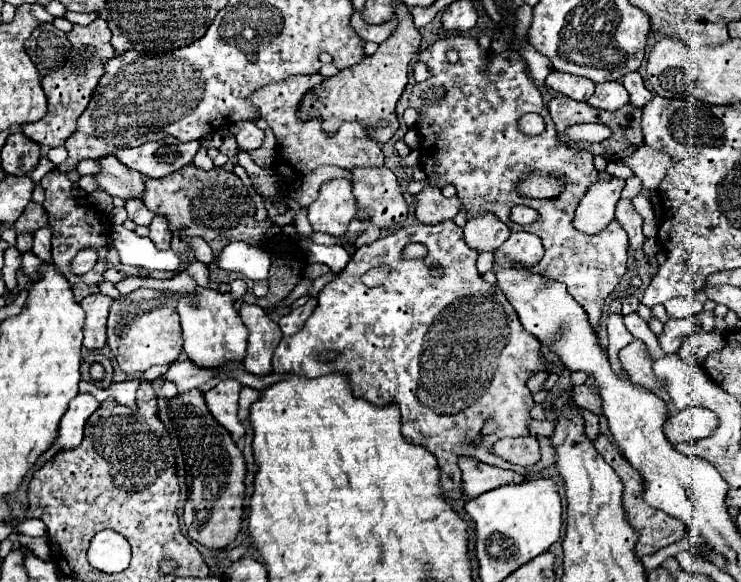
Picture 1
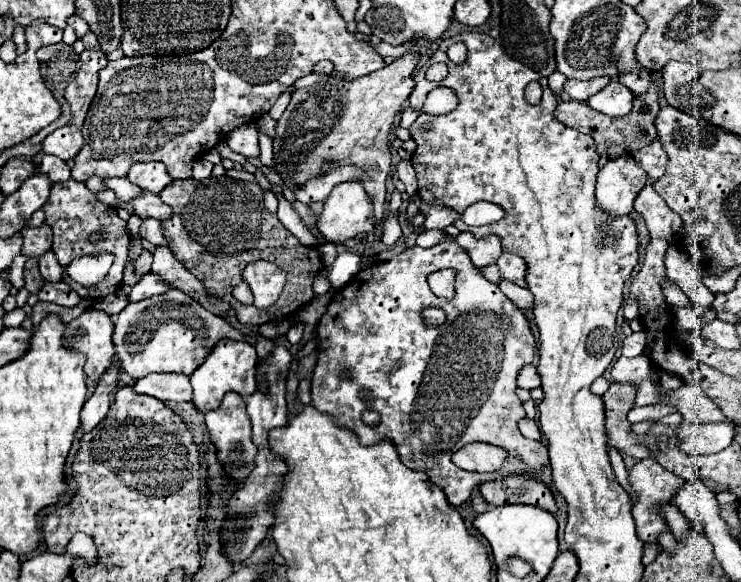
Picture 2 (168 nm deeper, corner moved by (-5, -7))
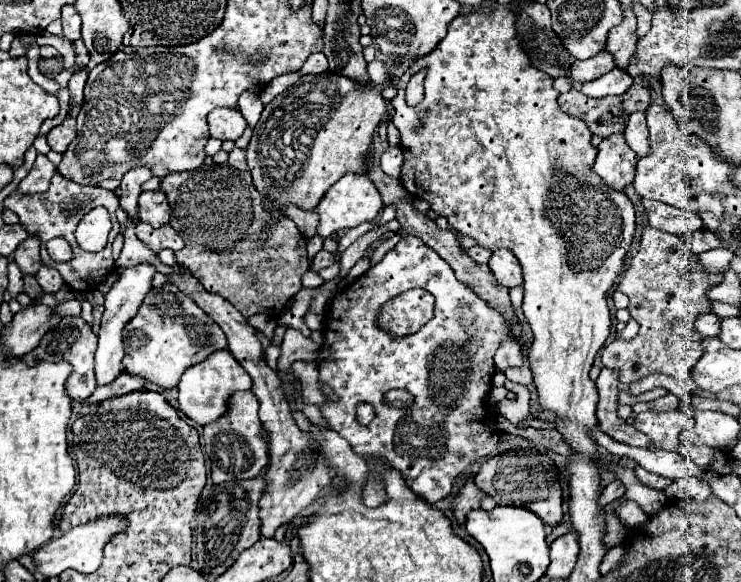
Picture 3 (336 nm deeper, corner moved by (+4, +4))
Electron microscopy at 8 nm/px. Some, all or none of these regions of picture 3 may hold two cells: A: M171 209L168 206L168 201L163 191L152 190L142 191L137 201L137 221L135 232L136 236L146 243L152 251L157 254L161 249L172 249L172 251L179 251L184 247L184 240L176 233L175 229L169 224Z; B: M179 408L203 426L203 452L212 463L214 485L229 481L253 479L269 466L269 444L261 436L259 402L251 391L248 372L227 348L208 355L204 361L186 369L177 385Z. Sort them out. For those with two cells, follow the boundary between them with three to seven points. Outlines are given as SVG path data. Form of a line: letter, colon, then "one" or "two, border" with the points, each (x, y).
A: two, border (139, 220), (146, 220), (157, 227), (164, 223), (168, 224)
B: two, border (250, 390), (236, 390), (227, 399), (223, 413), (216, 420), (203, 426)

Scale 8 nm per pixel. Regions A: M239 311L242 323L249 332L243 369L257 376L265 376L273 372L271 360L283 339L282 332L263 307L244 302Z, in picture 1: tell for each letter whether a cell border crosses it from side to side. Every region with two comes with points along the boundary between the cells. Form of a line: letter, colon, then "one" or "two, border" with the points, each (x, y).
A: one

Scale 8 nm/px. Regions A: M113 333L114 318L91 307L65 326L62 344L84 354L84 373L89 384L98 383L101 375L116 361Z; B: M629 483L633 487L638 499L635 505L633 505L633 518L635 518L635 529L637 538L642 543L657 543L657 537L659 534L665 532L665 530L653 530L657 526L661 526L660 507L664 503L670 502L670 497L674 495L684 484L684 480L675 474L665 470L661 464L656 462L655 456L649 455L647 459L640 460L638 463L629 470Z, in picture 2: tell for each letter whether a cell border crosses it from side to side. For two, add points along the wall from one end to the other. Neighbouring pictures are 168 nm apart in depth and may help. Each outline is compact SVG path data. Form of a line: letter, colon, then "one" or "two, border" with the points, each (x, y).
A: one
B: one

